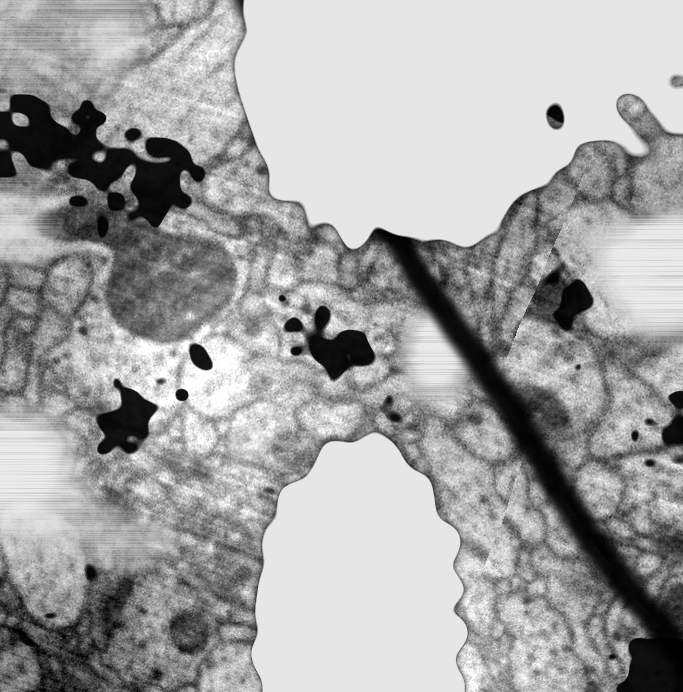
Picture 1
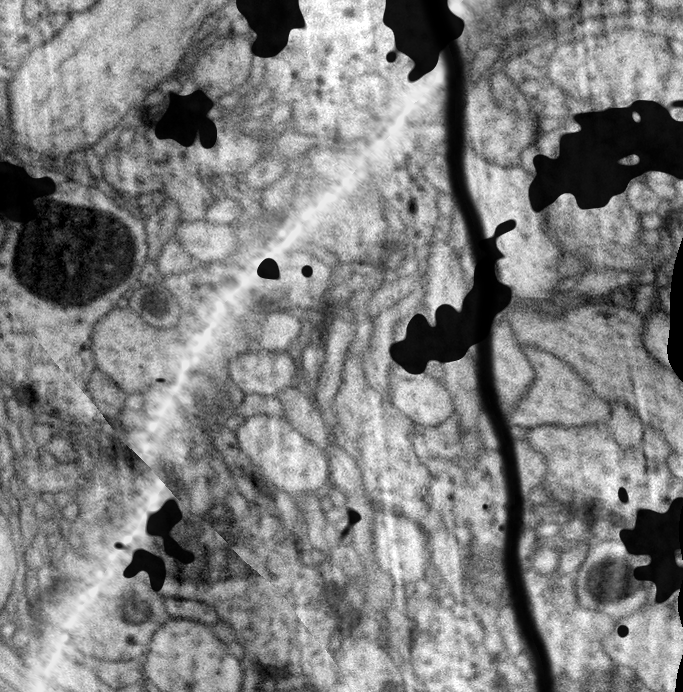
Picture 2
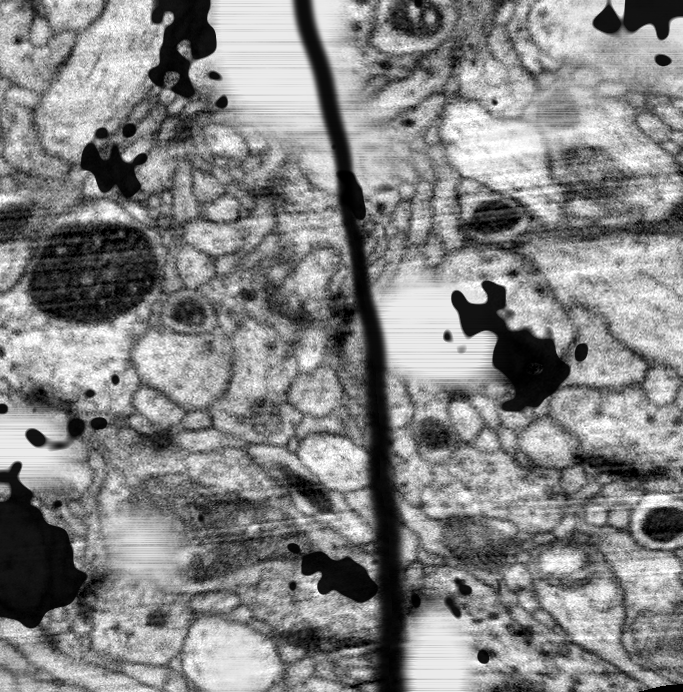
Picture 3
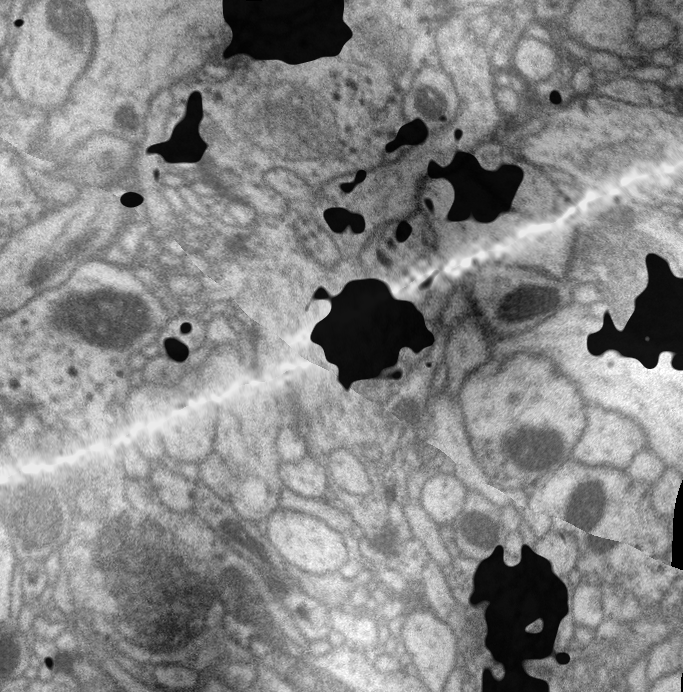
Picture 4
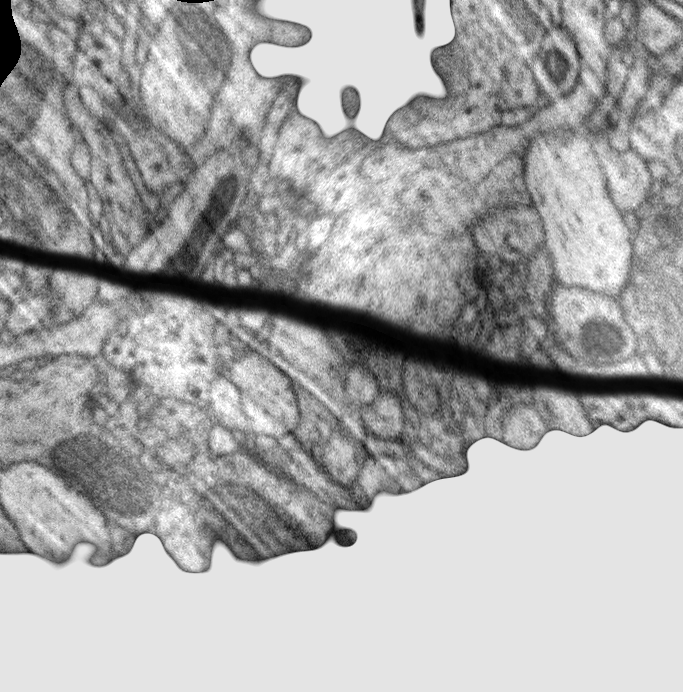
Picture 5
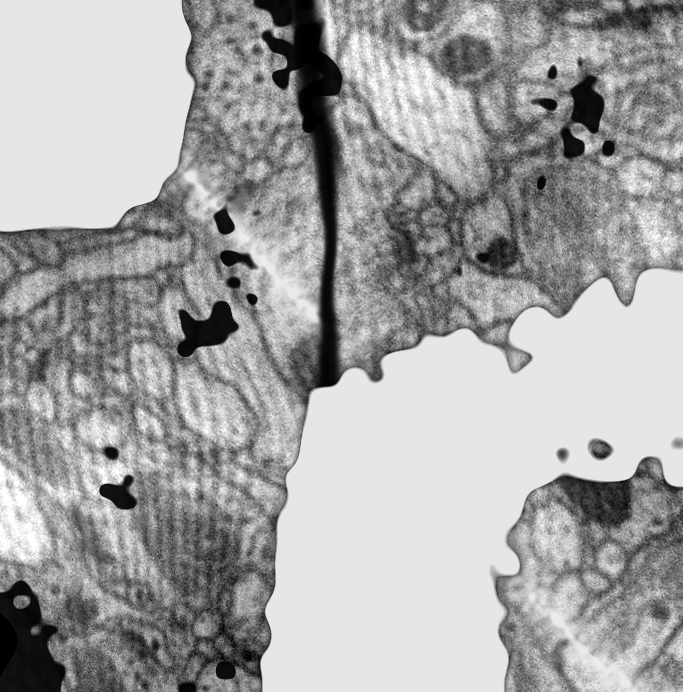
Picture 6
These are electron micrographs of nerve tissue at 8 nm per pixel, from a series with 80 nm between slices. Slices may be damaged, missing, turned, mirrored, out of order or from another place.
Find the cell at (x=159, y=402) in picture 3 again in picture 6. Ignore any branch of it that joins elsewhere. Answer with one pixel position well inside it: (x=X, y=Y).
(x=151, y=367)

